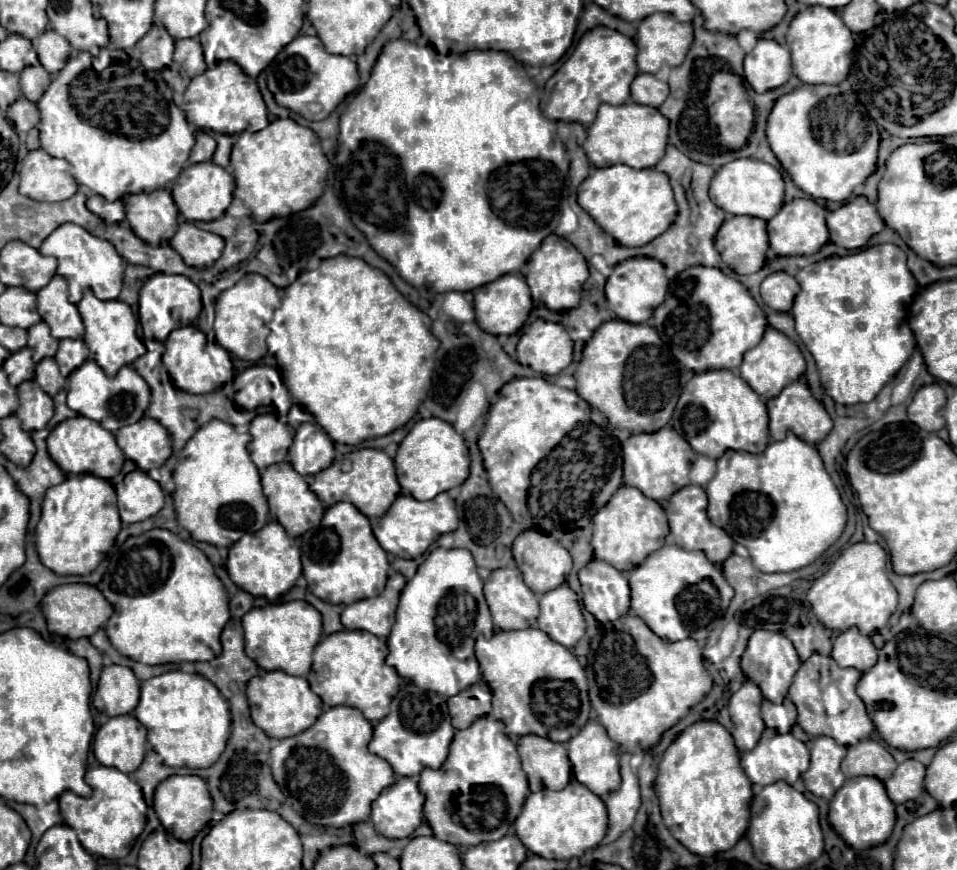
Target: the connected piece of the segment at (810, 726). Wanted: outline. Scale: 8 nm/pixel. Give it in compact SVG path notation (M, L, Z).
M814 654L806 662L802 662L788 692L788 698L798 708L798 724L802 726L802 730L812 738L830 736L842 746L866 740L874 730L874 724L866 714L864 702L856 694L858 680L860 680L858 670L840 668L830 656Z

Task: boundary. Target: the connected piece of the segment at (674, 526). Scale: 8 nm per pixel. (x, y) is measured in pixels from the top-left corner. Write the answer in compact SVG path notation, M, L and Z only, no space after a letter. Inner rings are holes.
M684 486L680 488L680 492L676 492L666 508L668 514L668 522L670 522L670 530L676 538L676 546L684 548L684 550L700 550L708 556L708 560L712 560L712 564L722 564L730 554L732 554L732 546L734 540L718 526L714 526L708 516L706 516L706 506L708 506L708 498L704 488L700 486Z

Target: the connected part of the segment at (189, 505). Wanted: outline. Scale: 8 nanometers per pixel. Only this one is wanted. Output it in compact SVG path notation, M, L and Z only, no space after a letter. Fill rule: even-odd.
M210 420L202 426L184 446L178 456L178 464L174 468L174 508L178 516L178 524L186 528L194 540L208 542L214 546L232 546L240 536L248 532L258 532L268 522L268 502L262 492L258 468L252 464L248 454L248 442L252 440L250 434L240 434L234 430L232 424L222 420Z

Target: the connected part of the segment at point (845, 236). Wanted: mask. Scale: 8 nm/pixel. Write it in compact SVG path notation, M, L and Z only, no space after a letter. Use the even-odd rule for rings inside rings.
M856 196L852 202L828 212L826 224L830 230L830 242L846 250L856 250L866 246L870 236L886 228L880 220L878 210L864 196Z

